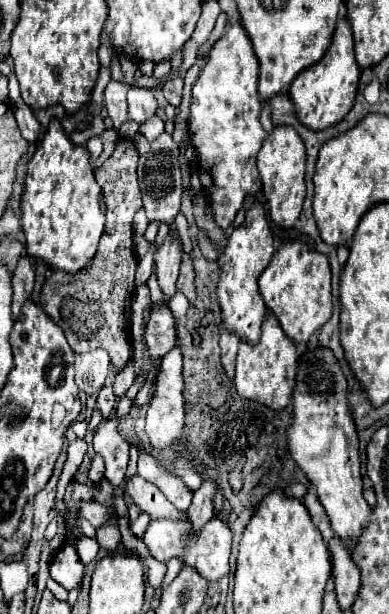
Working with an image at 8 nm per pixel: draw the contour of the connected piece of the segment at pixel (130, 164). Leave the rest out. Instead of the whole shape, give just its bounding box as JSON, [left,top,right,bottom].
[41,138,143,368]

